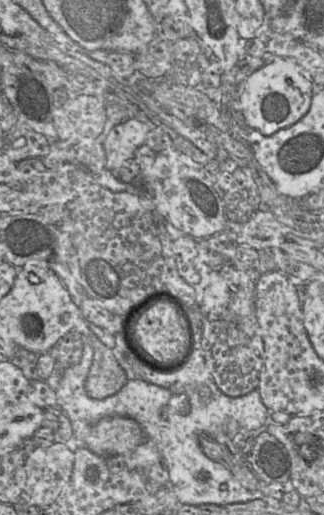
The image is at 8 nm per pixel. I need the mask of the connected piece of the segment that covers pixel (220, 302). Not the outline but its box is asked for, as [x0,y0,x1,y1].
[201,271,231,319]

